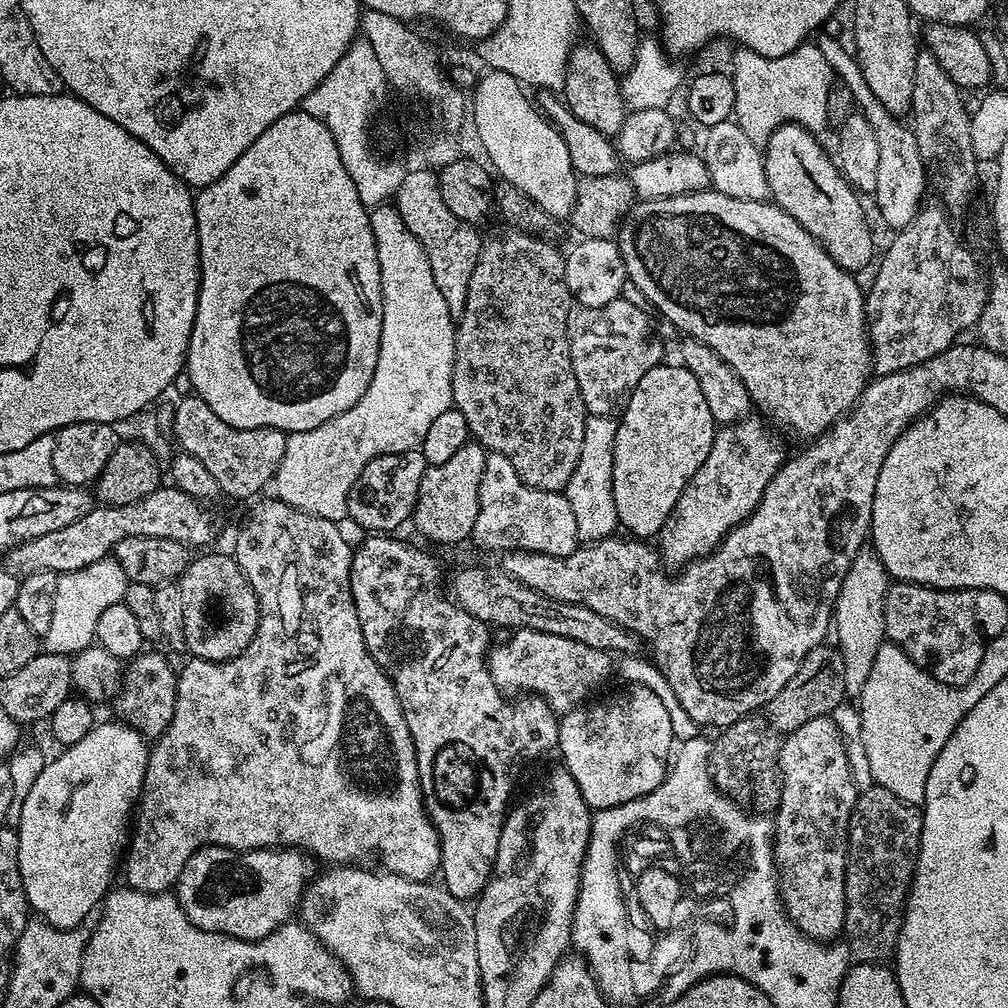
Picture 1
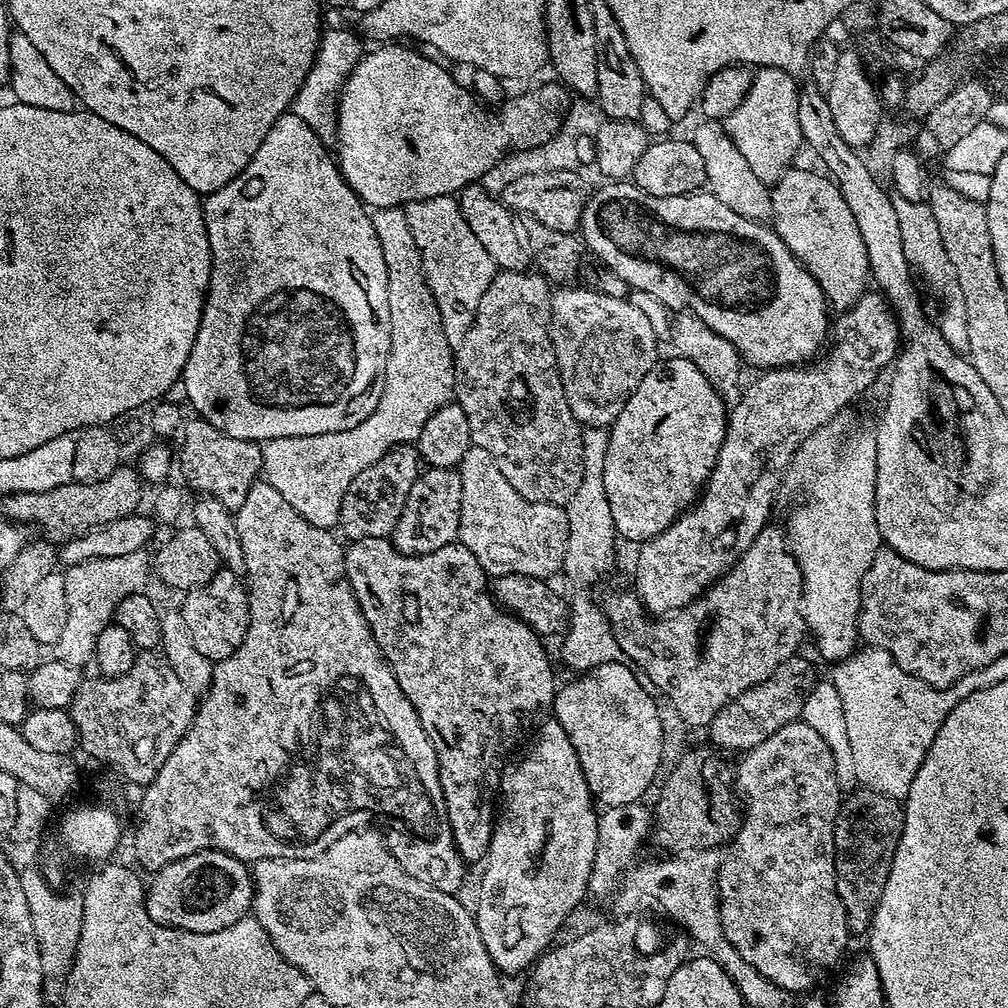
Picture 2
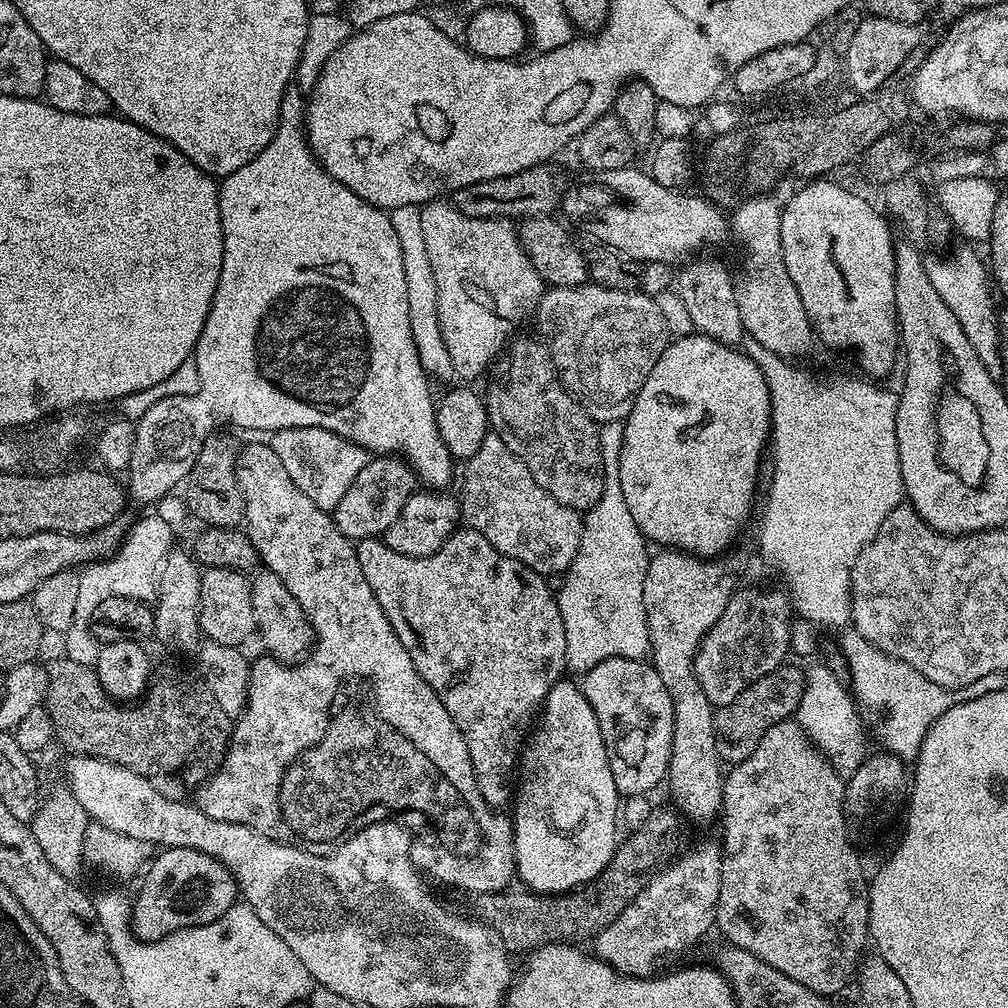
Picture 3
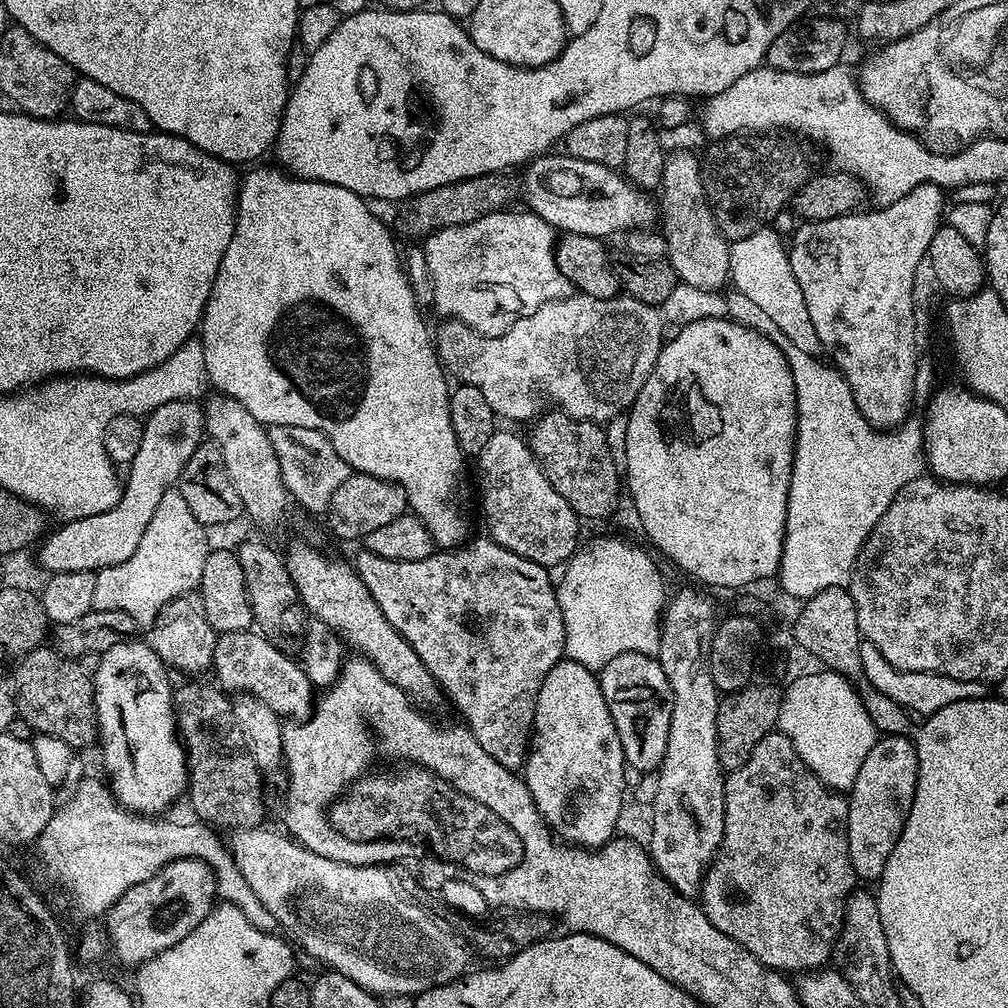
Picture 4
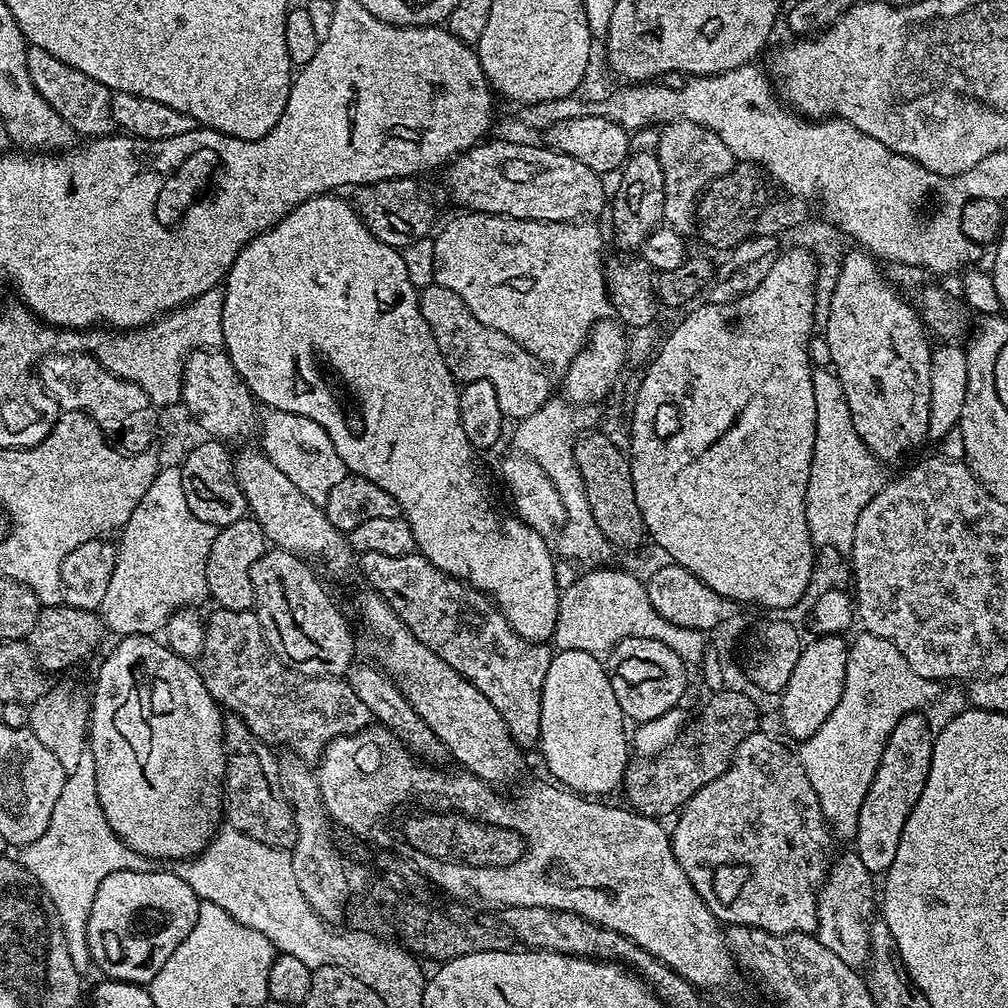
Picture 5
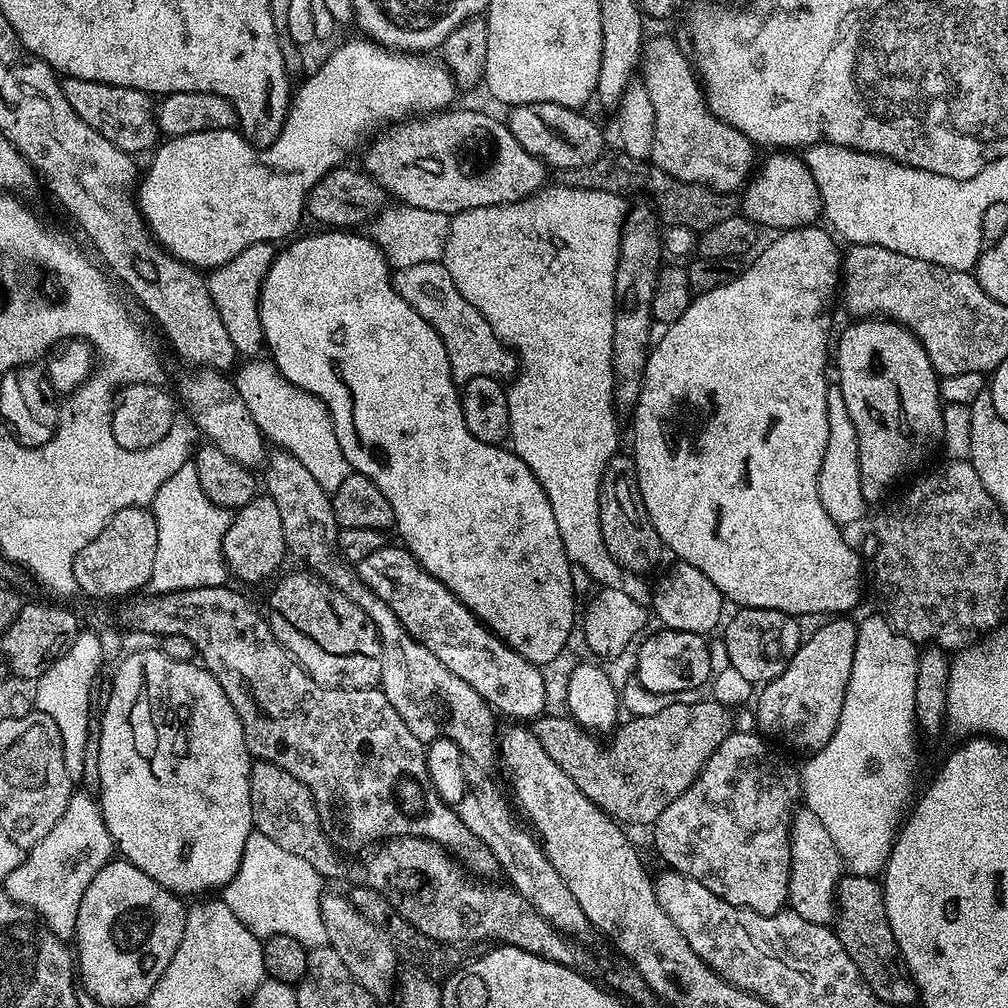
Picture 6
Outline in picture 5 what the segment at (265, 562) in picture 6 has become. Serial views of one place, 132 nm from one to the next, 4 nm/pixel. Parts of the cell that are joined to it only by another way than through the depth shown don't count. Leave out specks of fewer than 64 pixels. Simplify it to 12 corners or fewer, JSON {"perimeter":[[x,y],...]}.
{"perimeter":[[245,518],[219,529],[206,562],[208,596],[226,610],[256,602],[252,567],[266,541]]}

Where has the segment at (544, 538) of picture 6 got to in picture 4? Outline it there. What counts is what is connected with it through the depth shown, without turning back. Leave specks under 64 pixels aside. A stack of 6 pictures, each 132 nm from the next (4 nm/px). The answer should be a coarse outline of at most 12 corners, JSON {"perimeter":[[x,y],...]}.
{"perimeter":[[255,168],[217,393],[470,536],[450,380],[387,226]]}

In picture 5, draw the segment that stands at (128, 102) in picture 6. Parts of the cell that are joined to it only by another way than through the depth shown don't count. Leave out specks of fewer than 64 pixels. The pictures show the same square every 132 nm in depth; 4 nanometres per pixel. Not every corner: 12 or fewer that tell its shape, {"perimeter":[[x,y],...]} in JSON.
{"perimeter":[[29,47],[34,90],[84,138],[113,135],[112,89]]}

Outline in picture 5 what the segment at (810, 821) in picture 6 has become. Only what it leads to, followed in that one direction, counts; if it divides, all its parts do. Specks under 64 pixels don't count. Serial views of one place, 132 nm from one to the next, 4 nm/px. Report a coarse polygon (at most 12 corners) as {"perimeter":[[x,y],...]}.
{"perimeter":[[855,852],[829,867],[814,933],[854,969],[869,958],[875,875]]}

